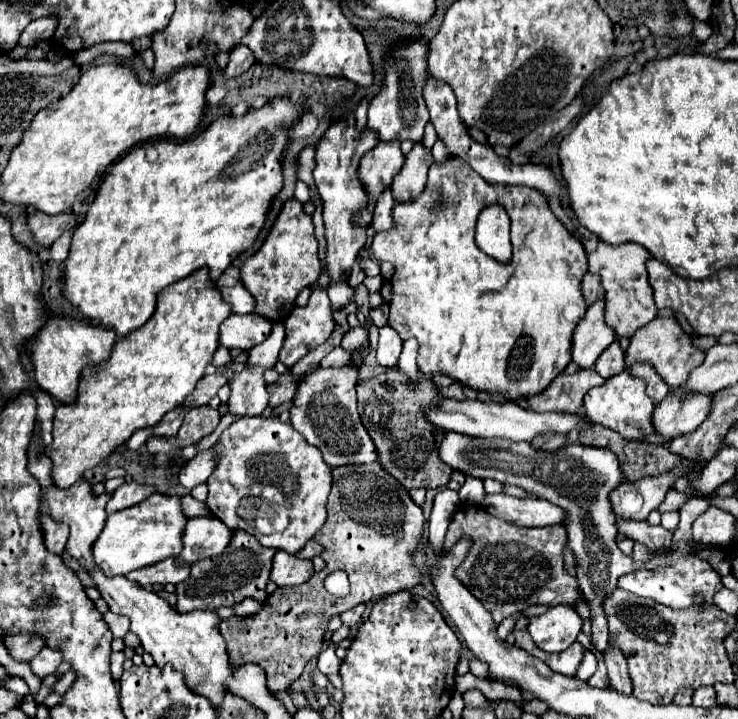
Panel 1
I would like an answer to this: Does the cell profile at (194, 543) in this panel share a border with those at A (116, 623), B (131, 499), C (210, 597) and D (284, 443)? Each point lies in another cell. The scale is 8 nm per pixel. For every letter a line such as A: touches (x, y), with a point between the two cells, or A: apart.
A: apart
B: apart
C: touches (219, 554)
D: touches (222, 521)

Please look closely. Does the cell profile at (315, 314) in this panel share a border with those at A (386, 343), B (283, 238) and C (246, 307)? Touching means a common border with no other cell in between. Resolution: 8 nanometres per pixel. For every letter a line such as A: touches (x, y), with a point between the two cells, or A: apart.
A: apart
B: touches (289, 314)
C: apart

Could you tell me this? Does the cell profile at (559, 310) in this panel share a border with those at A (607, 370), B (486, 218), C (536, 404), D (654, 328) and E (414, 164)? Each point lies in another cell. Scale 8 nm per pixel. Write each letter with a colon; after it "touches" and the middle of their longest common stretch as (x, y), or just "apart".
A: apart
B: touches (510, 234)
C: touches (546, 387)
D: apart
E: touches (423, 188)

